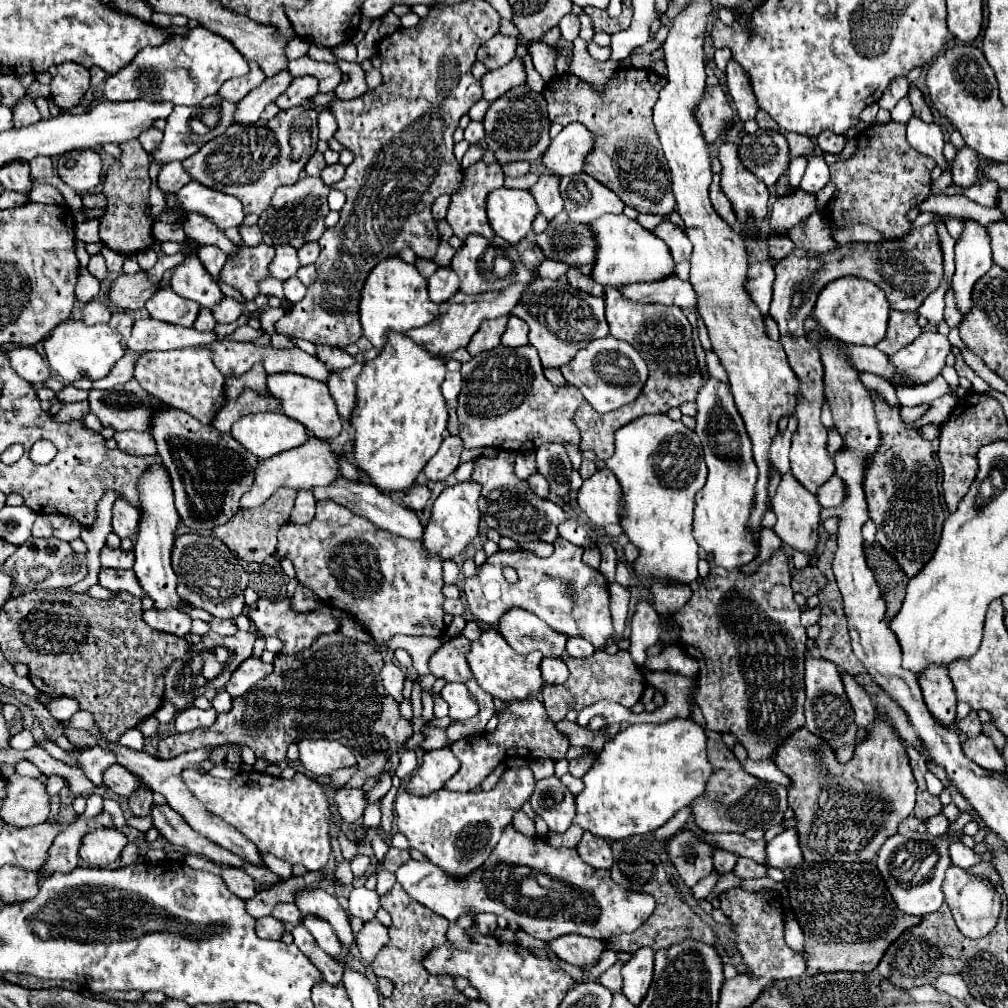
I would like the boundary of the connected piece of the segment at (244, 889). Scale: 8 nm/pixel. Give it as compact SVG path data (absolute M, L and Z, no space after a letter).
M222 866L222 872L220 872L220 878L226 882L226 886L240 898L248 900L252 898L254 890L256 890L256 884L254 880L242 870L242 868L232 868L232 866Z

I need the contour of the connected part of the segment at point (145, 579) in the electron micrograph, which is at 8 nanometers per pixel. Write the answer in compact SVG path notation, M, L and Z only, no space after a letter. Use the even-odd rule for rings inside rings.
M152 466L140 480L140 502L142 502L142 520L138 538L134 542L134 572L142 586L142 590L156 602L156 608L176 608L182 600L176 594L176 574L170 566L170 552L174 544L174 534L178 526L178 512L174 508L174 494L170 486L170 478L164 468Z

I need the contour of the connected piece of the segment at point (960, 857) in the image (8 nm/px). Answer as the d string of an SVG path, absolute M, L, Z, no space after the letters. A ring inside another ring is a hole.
M952 844L950 858L952 858L952 864L960 868L972 868L978 862L994 862L994 854L990 854L988 850L984 854L976 854L972 848L966 848L964 844Z

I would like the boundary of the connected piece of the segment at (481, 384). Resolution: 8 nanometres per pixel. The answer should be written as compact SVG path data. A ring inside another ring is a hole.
M532 344L520 348L496 346L494 350L476 354L470 362L462 364L464 386L458 398L458 420L460 420L460 438L466 448L476 446L498 446L514 452L534 452L542 444L560 442L580 446L580 430L574 422L574 414L580 408L584 396L576 388L556 388L552 386L542 370L540 358Z

